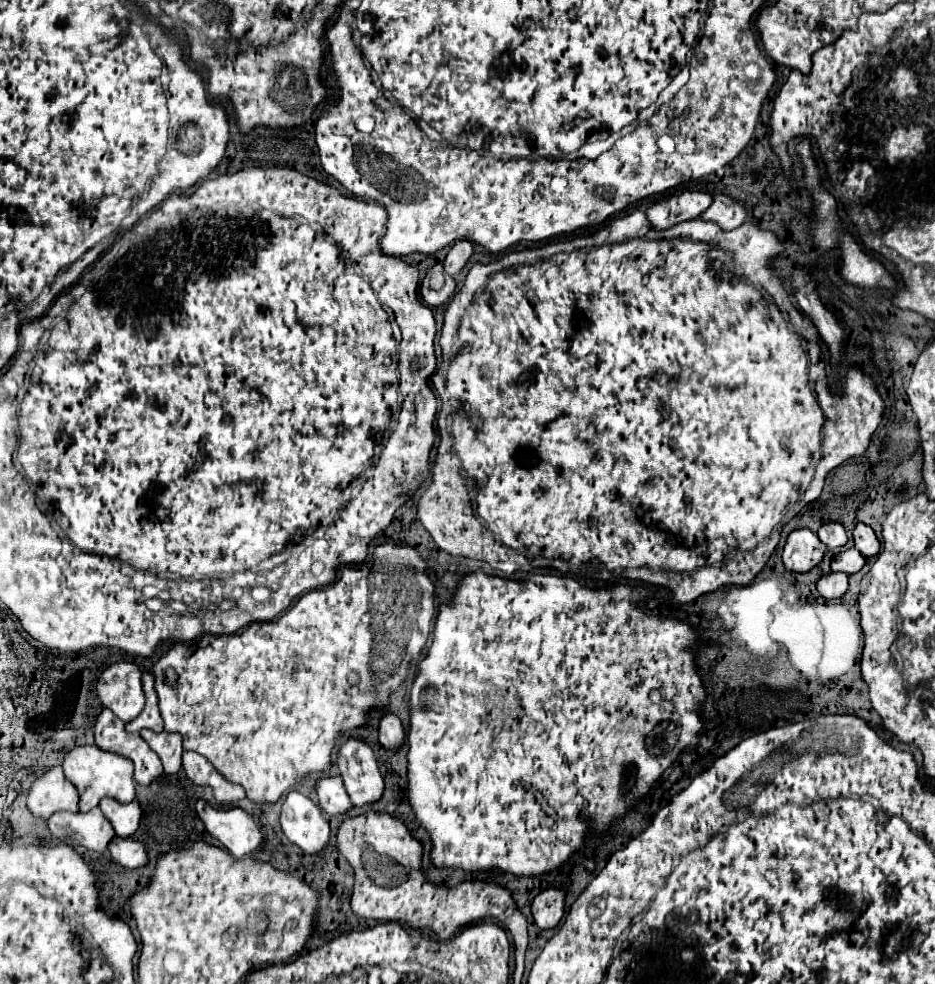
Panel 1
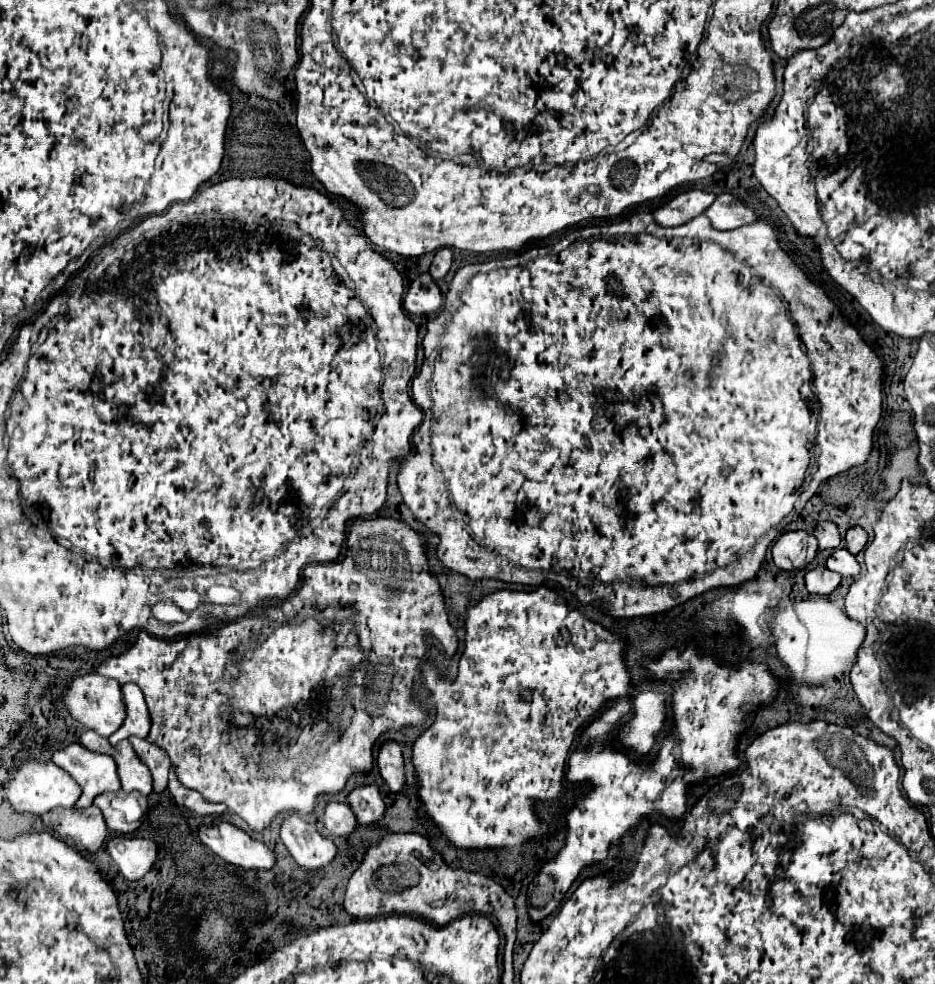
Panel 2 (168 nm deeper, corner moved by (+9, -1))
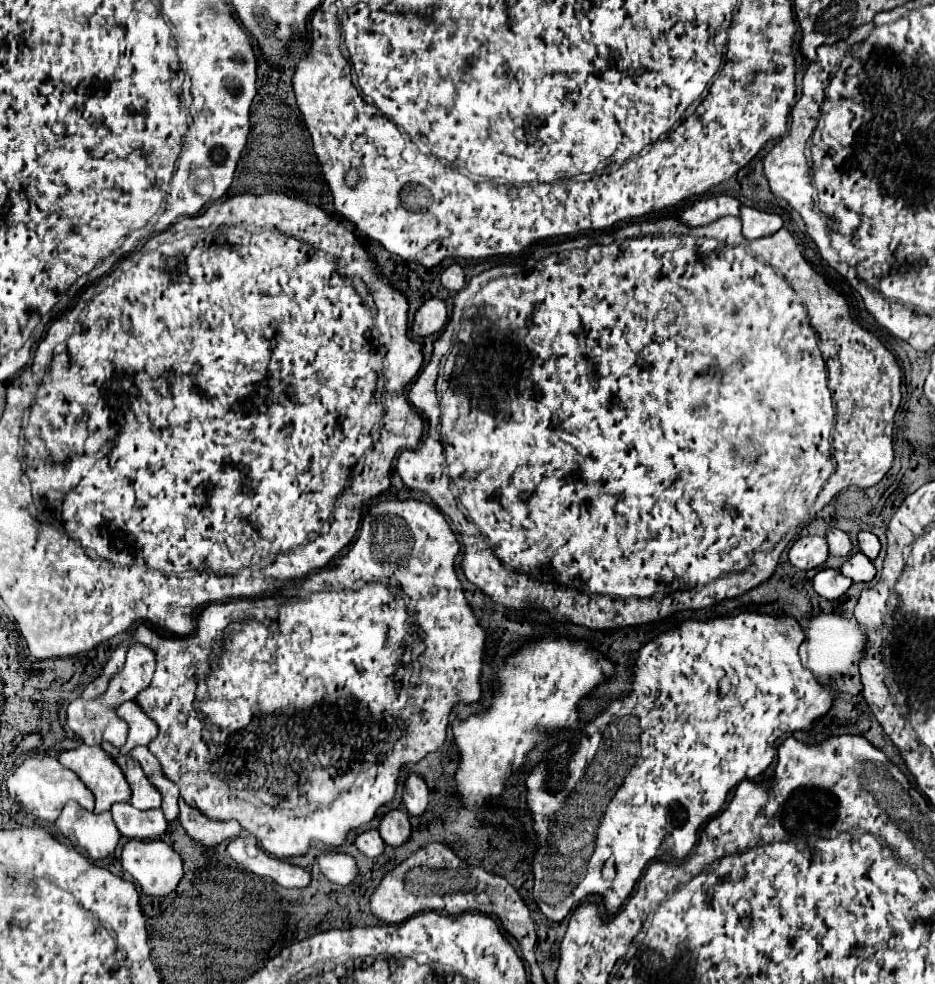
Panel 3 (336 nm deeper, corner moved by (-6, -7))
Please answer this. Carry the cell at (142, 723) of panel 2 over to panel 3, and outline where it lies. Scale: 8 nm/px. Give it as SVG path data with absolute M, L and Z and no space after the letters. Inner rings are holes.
M124 702L118 710L116 710L118 718L124 720L128 724L128 738L126 744L120 748L120 754L128 754L134 746L148 746L154 738L156 738L156 724L152 724L152 720L148 720L148 716L144 716L144 712L140 712L140 708L136 708L136 702Z

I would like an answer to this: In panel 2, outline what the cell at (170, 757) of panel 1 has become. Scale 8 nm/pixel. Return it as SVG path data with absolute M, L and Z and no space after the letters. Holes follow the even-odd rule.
M129 738L133 750L137 752L137 756L149 766L151 774L153 774L153 790L155 792L163 792L167 788L167 776L171 770L171 760L169 754L159 748L153 742L147 742L147 738Z

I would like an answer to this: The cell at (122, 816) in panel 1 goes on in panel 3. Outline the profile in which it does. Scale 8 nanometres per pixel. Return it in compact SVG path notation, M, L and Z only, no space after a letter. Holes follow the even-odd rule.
M120 802L112 806L112 820L118 828L118 832L124 838L136 838L136 840L152 840L166 832L166 820L162 810L148 810L140 812L132 808L128 802Z

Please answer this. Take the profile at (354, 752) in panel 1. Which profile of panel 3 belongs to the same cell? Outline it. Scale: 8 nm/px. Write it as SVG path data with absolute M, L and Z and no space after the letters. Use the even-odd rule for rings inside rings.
M392 810L388 812L382 822L380 822L380 836L382 840L392 846L392 848L398 848L398 846L404 846L408 840L410 840L410 832L412 832L412 824L410 824L410 818L408 814L400 812L400 810Z

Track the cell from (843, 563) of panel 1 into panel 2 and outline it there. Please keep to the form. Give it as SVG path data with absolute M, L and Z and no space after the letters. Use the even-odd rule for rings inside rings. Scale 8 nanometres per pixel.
M837 548L829 558L827 558L827 568L841 574L841 576L857 576L859 574L859 564L855 556L847 548Z

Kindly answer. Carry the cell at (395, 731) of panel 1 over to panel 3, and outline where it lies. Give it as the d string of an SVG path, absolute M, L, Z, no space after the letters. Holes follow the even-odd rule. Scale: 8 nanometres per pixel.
M410 774L406 778L406 784L404 784L402 800L404 800L410 816L424 814L424 810L428 806L428 786L426 786L426 782L420 776Z

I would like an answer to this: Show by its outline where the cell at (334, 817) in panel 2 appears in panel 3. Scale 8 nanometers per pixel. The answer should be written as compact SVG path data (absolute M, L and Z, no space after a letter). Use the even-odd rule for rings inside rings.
M362 832L362 834L358 834L356 836L356 846L368 858L380 856L384 852L384 848L386 848L386 844L384 844L384 840L380 838L378 832Z

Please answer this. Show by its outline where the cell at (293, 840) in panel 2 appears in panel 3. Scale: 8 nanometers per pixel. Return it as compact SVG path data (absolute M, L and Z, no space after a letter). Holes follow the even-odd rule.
M322 854L318 858L318 864L320 864L320 870L322 874L334 882L334 884L340 884L340 886L346 886L350 884L356 874L358 874L358 866L354 862L352 856L348 854Z

